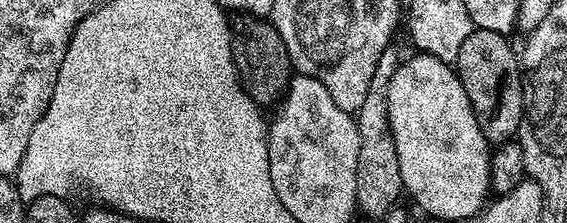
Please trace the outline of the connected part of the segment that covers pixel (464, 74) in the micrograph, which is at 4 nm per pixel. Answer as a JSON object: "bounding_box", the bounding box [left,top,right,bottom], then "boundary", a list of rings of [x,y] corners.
{"bounding_box":[455,29,524,145],"boundary":[[[474,29],[470,37],[458,49],[455,61],[456,75],[462,81],[462,89],[466,89],[466,97],[470,97],[470,105],[474,109],[474,117],[488,139],[489,144],[499,145],[507,143],[520,130],[520,118],[524,115],[524,77],[522,63],[518,58],[518,51],[508,44],[509,40],[498,33]]]}

